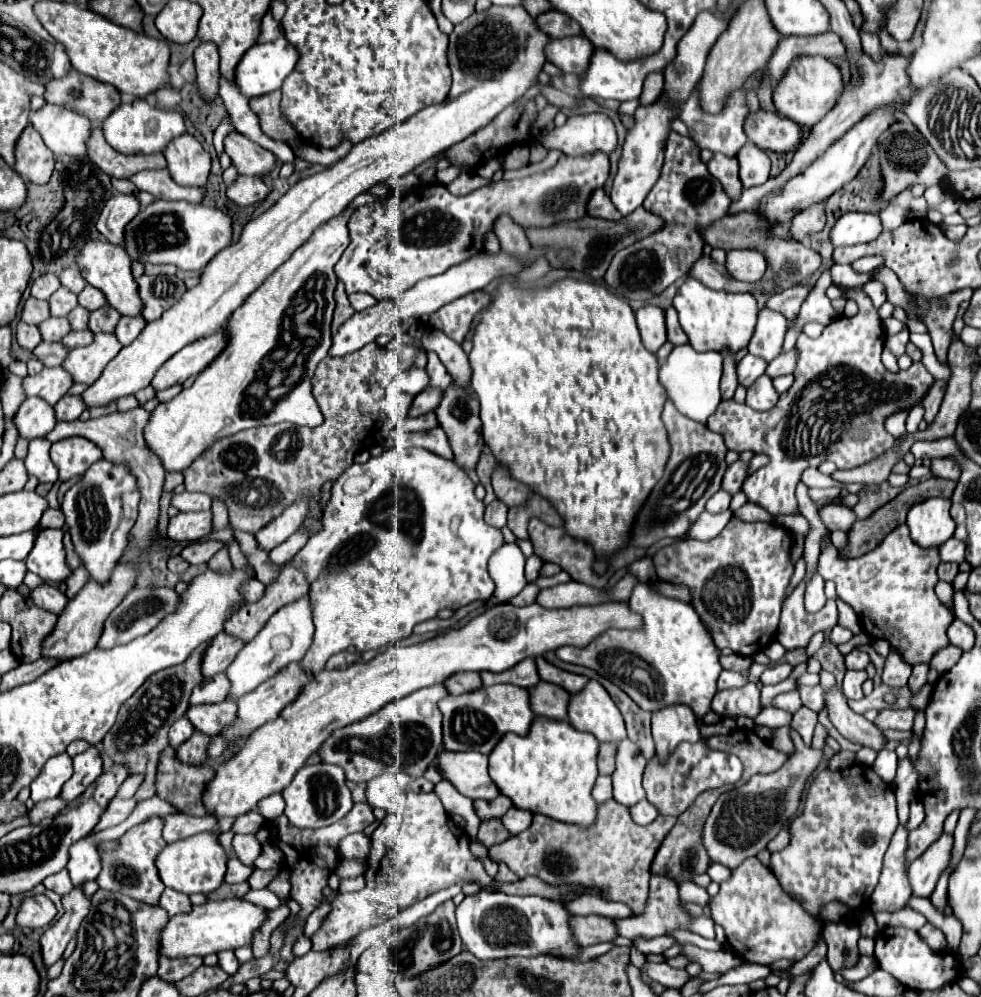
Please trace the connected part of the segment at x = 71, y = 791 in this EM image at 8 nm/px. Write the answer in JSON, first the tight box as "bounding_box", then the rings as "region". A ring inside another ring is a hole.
{"bounding_box":[60,747,102,801],"region":[[[90,747],[88,751],[74,757],[74,775],[64,783],[60,797],[64,801],[74,801],[84,789],[102,773],[102,757],[98,747]]]}

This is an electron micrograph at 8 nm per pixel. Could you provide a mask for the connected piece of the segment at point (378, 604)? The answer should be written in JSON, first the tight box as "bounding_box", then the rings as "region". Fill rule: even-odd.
{"bounding_box":[290,447,504,673],"region":[[[390,447],[386,449],[382,455],[370,457],[366,463],[354,463],[352,467],[348,467],[332,485],[332,495],[324,507],[324,517],[322,517],[322,525],[324,529],[316,535],[312,535],[308,539],[308,543],[304,545],[304,549],[290,561],[292,565],[298,565],[300,569],[304,569],[306,577],[310,579],[310,599],[312,599],[312,609],[314,609],[314,641],[308,649],[308,653],[302,657],[302,667],[310,673],[318,673],[324,669],[328,657],[332,657],[334,653],[340,653],[348,647],[356,647],[360,653],[370,651],[370,649],[380,649],[386,645],[394,645],[406,637],[410,637],[414,625],[434,619],[438,615],[440,609],[460,609],[472,601],[478,599],[490,599],[494,593],[494,581],[488,575],[488,559],[490,555],[504,543],[500,529],[486,525],[484,523],[484,503],[476,499],[474,495],[474,483],[470,481],[470,477],[454,463],[448,461],[428,449],[420,449],[420,447],[410,447],[410,449],[402,449],[402,447]]]}

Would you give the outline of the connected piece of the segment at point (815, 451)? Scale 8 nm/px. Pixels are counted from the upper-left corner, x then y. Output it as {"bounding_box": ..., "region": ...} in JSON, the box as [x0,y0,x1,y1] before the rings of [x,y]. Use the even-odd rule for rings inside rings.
{"bounding_box":[708,286,934,515],"region":[[[838,286],[844,290],[846,300],[854,300],[858,304],[858,313],[852,319],[836,319],[818,339],[810,339],[804,333],[798,337],[798,365],[794,371],[792,387],[780,395],[774,409],[766,413],[758,413],[748,405],[740,405],[734,399],[722,401],[712,417],[708,417],[708,429],[724,435],[726,447],[738,453],[746,449],[754,449],[754,453],[770,455],[770,465],[754,471],[742,485],[742,493],[754,505],[760,505],[770,515],[790,515],[796,511],[798,503],[794,497],[794,489],[800,481],[800,473],[806,467],[820,465],[822,461],[832,461],[838,469],[854,469],[870,463],[880,457],[886,449],[892,447],[892,435],[884,431],[884,419],[900,409],[912,409],[922,403],[922,393],[930,389],[934,383],[932,375],[926,371],[922,363],[912,363],[908,371],[890,373],[882,361],[882,345],[884,345],[884,329],[878,311],[872,307],[870,297],[860,287]]]}

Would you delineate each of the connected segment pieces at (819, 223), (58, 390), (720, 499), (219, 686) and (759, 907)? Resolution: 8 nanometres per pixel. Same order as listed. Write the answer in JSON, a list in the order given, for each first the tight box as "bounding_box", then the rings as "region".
[{"bounding_box":[790,203,826,241],"region":[[[816,203],[810,209],[798,213],[792,223],[790,223],[790,237],[796,241],[802,241],[808,235],[820,233],[826,225],[826,215],[824,215],[824,203]]]},{"bounding_box":[24,367,72,405],"region":[[[44,367],[38,375],[24,379],[26,395],[38,395],[50,401],[50,405],[56,405],[56,401],[64,397],[72,385],[72,375],[62,367]]]},{"bounding_box":[706,489,732,513],"region":[[[720,489],[712,499],[708,499],[706,511],[708,511],[708,513],[722,513],[722,511],[728,509],[730,499],[732,499],[732,495],[730,495],[730,493],[724,493],[724,489]]]},{"bounding_box":[190,673,228,707],"region":[[[224,673],[214,675],[212,679],[206,679],[202,685],[198,685],[192,691],[190,697],[190,707],[192,705],[202,705],[202,703],[220,703],[228,699],[228,677]]]},{"bounding_box":[710,859,824,965],"region":[[[746,859],[732,877],[720,885],[720,893],[710,901],[712,919],[726,931],[728,947],[740,959],[760,965],[772,965],[778,959],[800,961],[808,955],[822,937],[824,923],[800,909],[800,903],[792,901],[776,877],[756,859]]]}]

